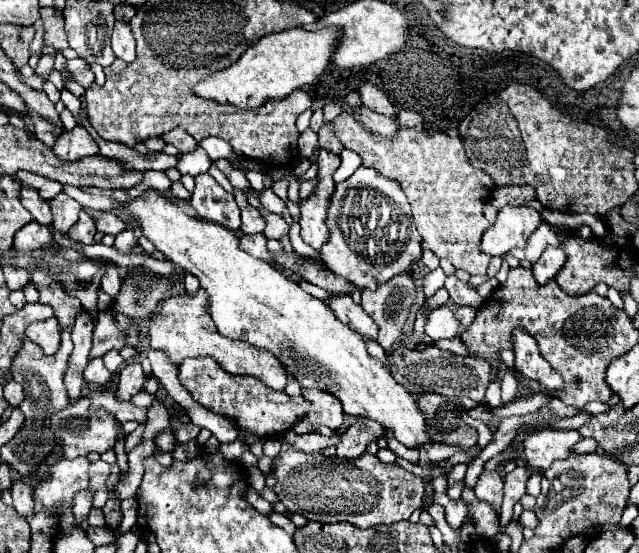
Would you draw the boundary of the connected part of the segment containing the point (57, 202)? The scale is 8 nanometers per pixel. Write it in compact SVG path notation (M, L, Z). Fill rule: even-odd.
M65 192L57 194L51 202L51 212L53 212L53 228L67 232L77 220L79 220L79 212L81 212L81 204L75 202L73 198L69 198Z

